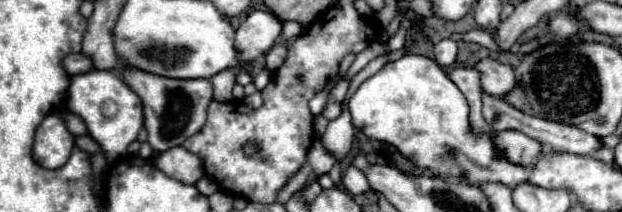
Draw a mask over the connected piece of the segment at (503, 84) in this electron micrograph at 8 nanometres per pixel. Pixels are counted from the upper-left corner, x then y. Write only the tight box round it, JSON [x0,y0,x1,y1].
[476,59,516,99]

